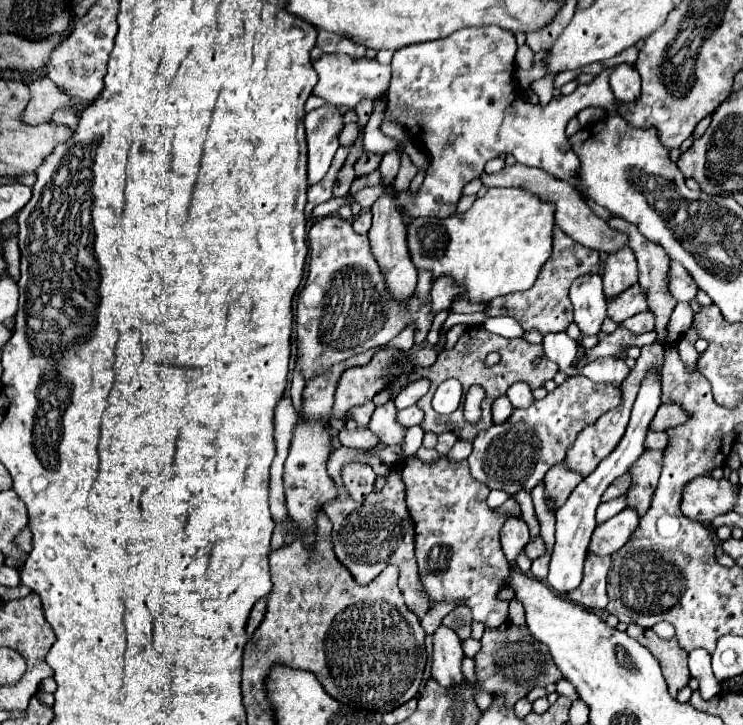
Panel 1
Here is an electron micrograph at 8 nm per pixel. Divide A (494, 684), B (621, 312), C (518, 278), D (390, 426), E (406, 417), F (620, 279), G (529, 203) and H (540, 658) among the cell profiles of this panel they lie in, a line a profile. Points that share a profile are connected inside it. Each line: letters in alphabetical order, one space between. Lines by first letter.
A H
B
C G
D
E
F

